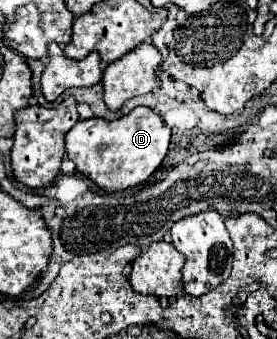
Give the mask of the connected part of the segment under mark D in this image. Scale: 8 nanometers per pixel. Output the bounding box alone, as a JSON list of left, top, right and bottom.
[66,107,170,191]

